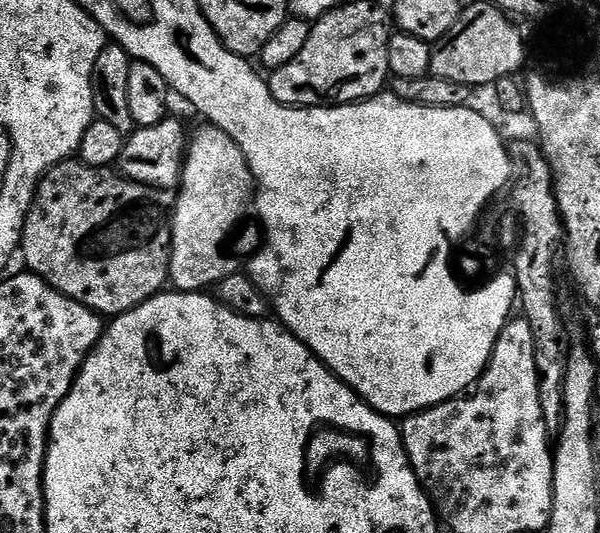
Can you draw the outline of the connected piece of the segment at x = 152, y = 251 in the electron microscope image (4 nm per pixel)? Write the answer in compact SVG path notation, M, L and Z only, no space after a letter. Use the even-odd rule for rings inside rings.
M79 159L61 161L54 169L50 169L37 185L33 201L29 204L29 213L25 216L25 226L21 232L21 244L19 246L19 257L25 260L24 268L28 272L34 273L36 277L41 277L51 287L55 287L55 291L67 295L67 299L75 299L75 303L83 303L83 307L100 313L102 318L105 319L112 319L118 317L121 313L131 311L137 305L142 305L144 301L151 299L156 293L162 292L166 288L167 282L170 280L169 251L173 247L174 194L167 189L152 189L146 185L140 185L139 183L130 181L124 175L116 177L113 172L112 168L96 169L90 165L84 165ZM112 217L113 238L110 241L89 241Z

